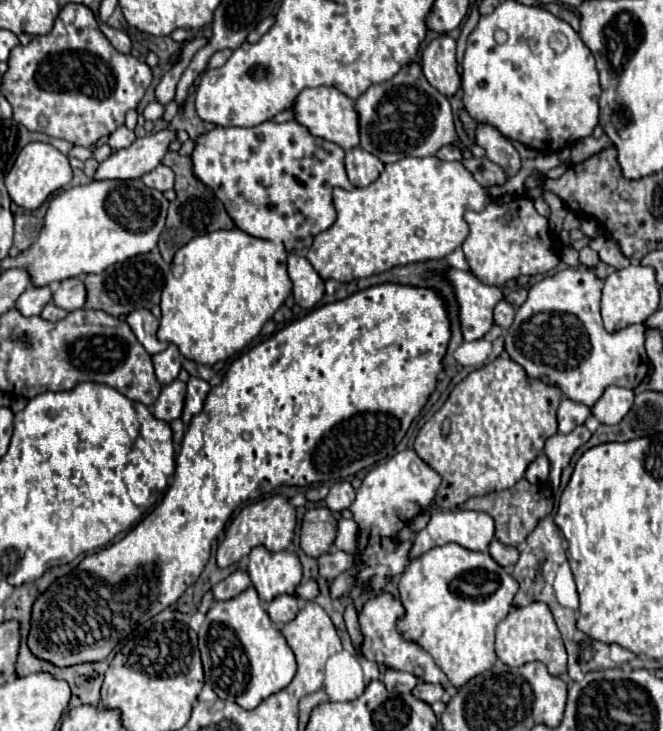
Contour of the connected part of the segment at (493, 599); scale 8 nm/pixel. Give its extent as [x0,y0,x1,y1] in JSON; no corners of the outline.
[398,543,518,687]

